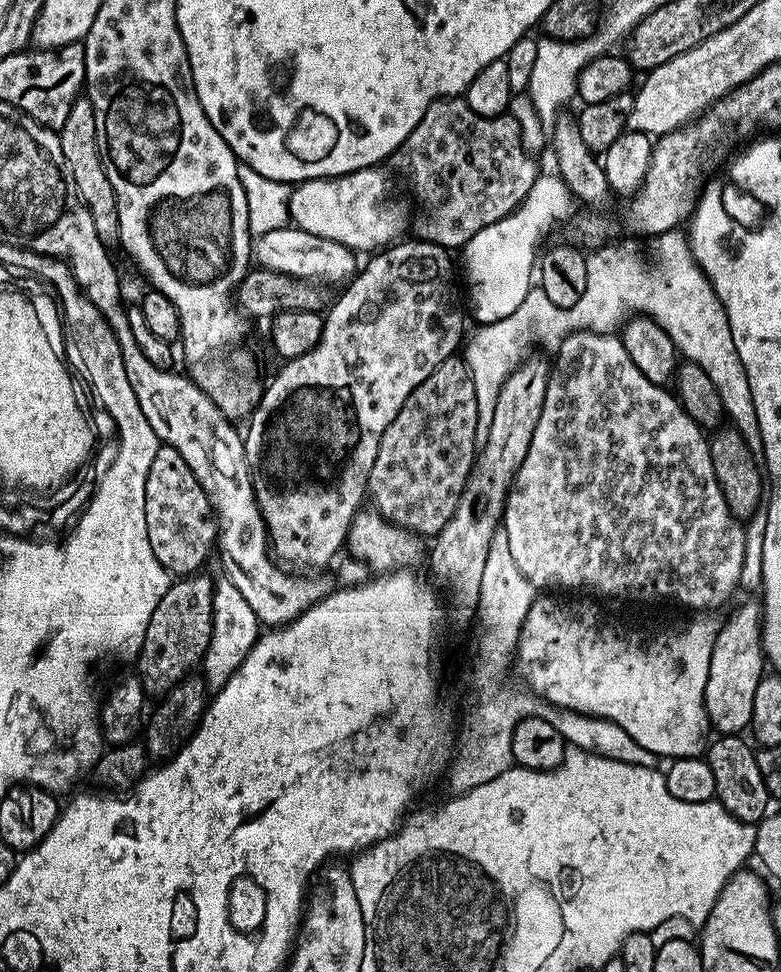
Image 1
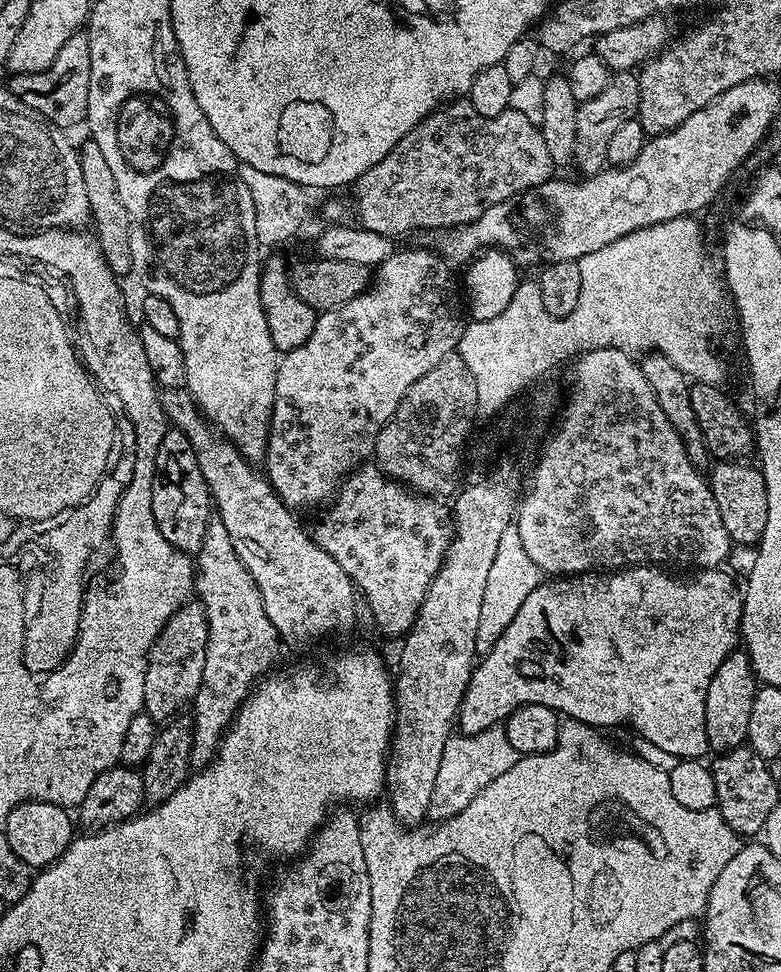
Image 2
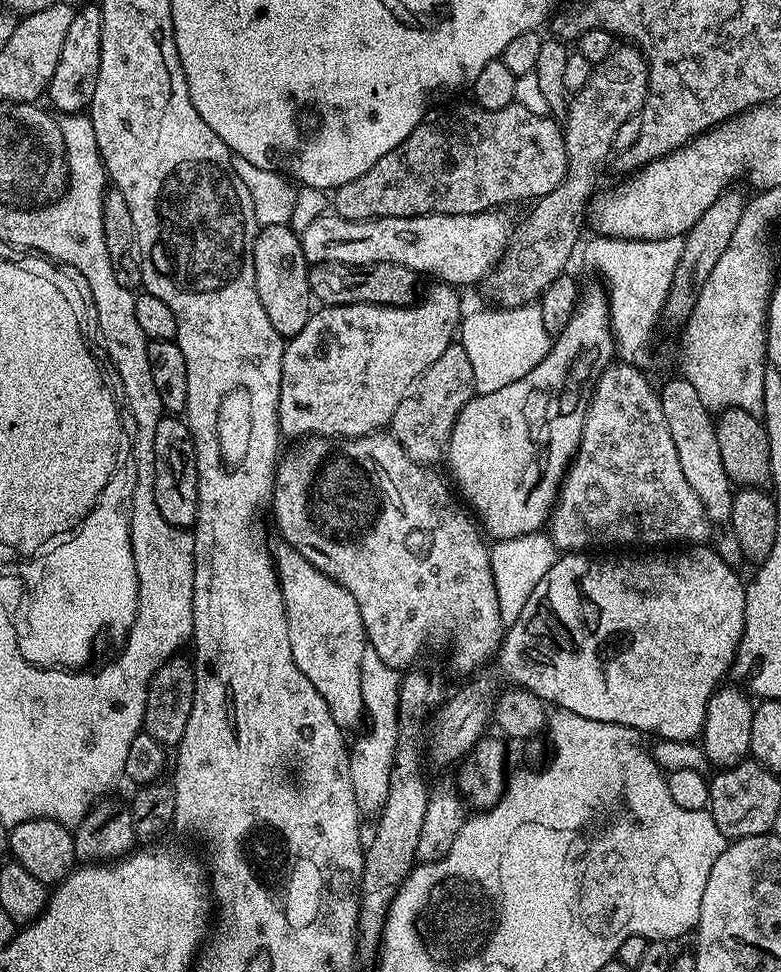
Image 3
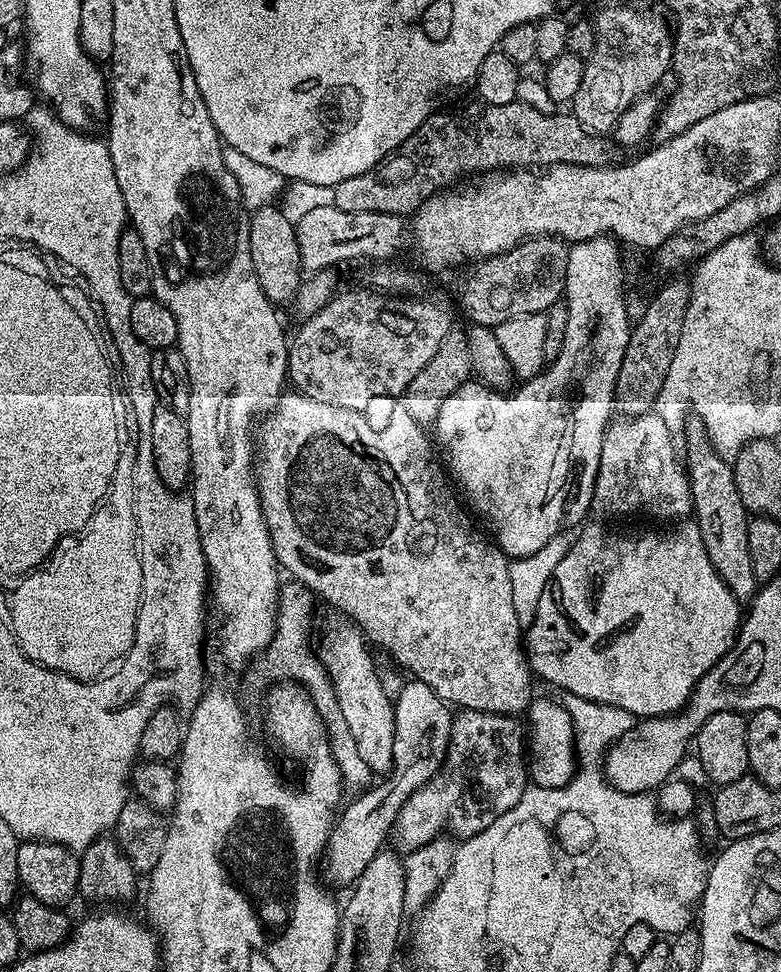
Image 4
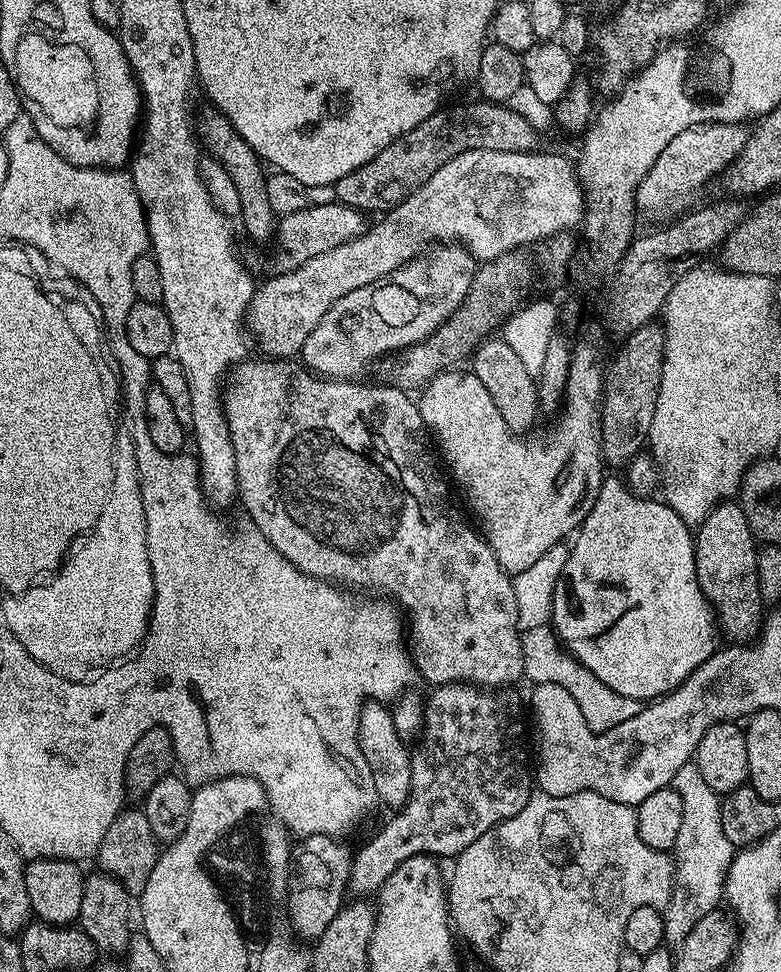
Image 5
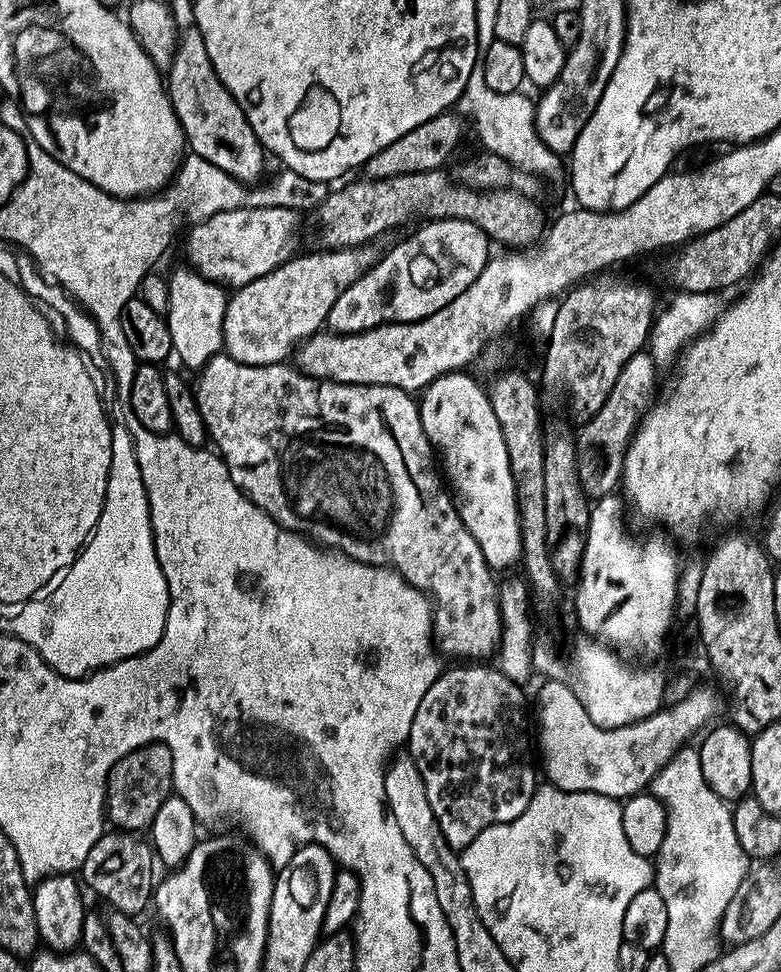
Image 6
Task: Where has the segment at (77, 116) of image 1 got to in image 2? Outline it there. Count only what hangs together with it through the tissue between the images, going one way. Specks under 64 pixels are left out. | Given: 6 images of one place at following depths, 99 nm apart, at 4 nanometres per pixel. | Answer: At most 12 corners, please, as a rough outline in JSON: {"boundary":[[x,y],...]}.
{"boundary":[[98,142],[79,145],[91,231],[116,277],[132,272],[130,218]]}

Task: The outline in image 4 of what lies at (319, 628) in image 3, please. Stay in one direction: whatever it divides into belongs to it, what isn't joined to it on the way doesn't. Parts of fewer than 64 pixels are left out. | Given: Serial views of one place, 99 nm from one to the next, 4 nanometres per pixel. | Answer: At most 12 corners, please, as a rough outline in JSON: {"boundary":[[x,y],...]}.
{"boundary":[[329,626],[320,662],[361,762],[394,762],[394,702],[364,633]]}

